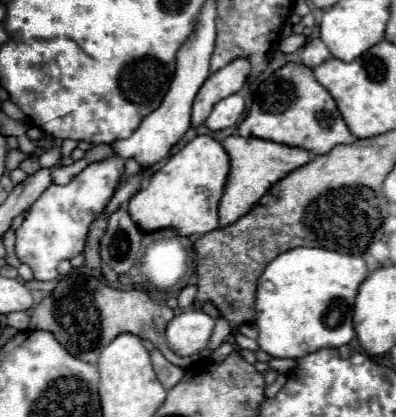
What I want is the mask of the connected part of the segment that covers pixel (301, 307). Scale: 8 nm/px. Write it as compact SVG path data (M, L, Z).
M296 247L278 255L258 279L258 345L272 357L304 357L318 349L338 349L354 339L352 309L360 283L368 277L366 261L324 247Z

